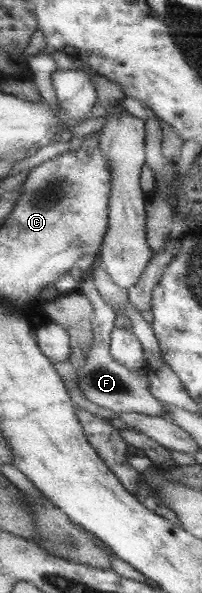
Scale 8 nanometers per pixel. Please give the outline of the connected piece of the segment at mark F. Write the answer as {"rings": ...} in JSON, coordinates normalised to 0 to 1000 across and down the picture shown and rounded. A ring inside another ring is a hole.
{"rings":[[[406,442],[396,450],[396,470],[386,489],[406,492],[450,511],[470,528],[446,548],[455,550],[455,578],[436,587],[411,617],[381,622],[381,648],[401,666],[446,680],[480,685],[535,688],[564,696],[673,695],[718,702],[822,703],[817,683],[748,664],[743,644],[728,629],[668,631],[604,614],[589,614],[540,590],[545,560],[559,556],[564,523],[520,513],[500,497],[480,492],[455,474],[455,442]]]}

